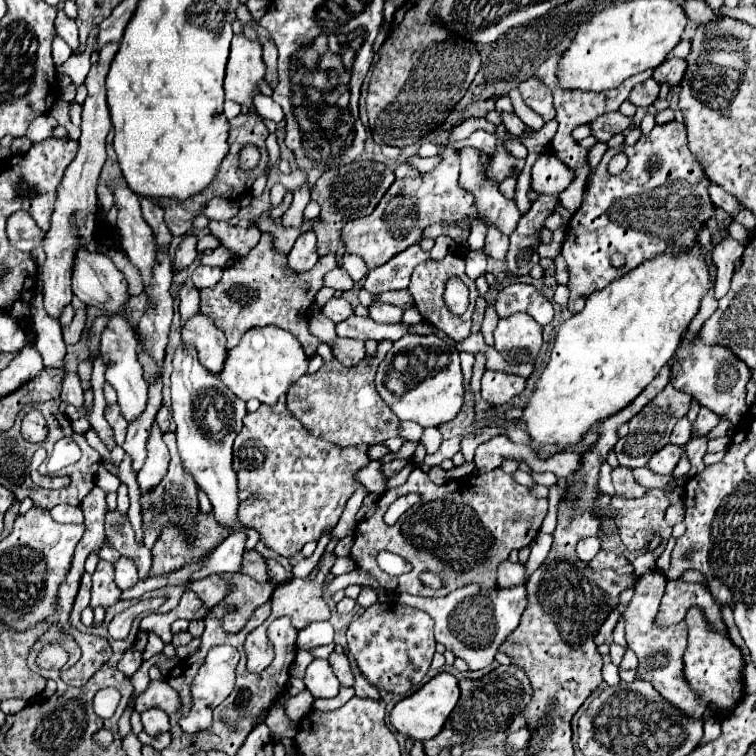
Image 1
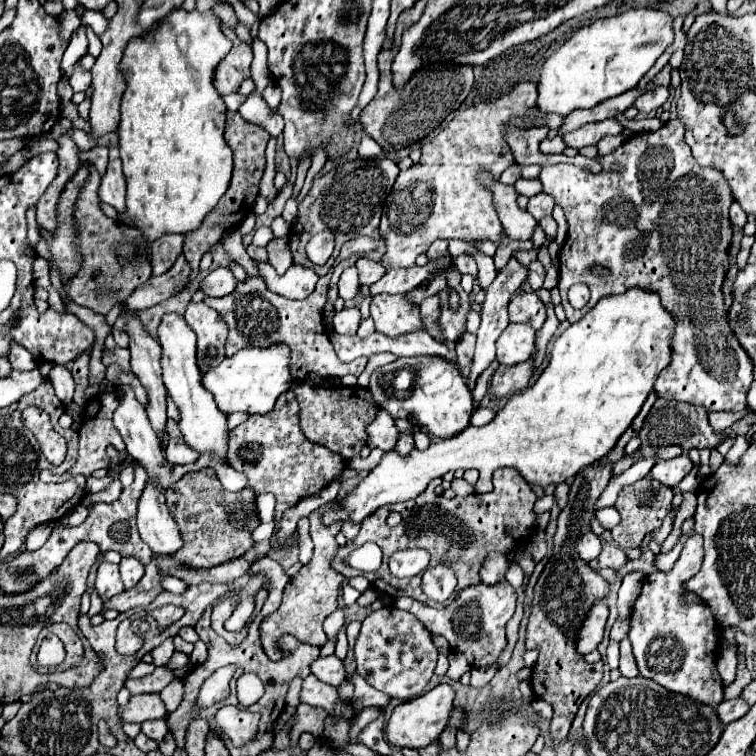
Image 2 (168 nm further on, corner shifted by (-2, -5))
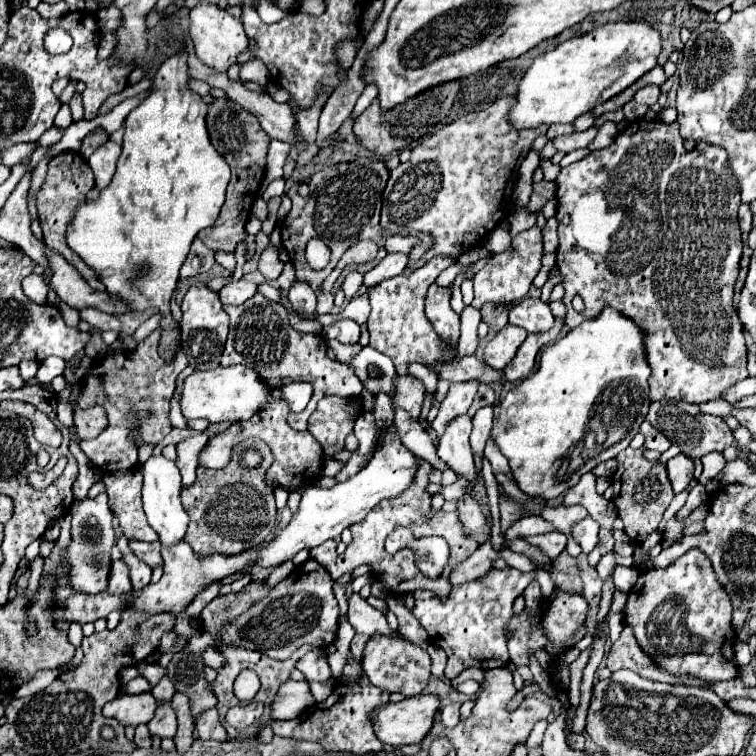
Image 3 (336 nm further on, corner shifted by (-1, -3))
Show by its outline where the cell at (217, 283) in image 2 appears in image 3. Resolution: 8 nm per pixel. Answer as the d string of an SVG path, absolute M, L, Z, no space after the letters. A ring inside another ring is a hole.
M238 279L220 289L220 301L224 305L242 305L256 293L258 293L258 285L246 281L246 279Z

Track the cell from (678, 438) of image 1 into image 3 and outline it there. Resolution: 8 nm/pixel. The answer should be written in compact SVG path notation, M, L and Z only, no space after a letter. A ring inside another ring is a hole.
M644 421L644 423L642 423L640 433L644 433L644 435L646 435L646 447L648 447L648 449L654 449L654 451L664 453L664 451L671 446L671 443L666 439L666 436L654 435L652 425L648 425L648 421Z

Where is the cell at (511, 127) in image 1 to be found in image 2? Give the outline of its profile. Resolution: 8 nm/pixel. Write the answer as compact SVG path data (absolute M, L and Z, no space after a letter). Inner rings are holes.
M557 135L555 139L543 139L541 141L541 153L563 153L567 149L567 145L565 145L565 141Z

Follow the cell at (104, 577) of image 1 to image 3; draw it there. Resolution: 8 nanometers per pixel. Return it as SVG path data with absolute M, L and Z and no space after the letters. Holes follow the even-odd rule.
M114 561L110 569L110 579L108 579L108 593L112 595L122 595L132 591L130 583L130 571L124 561Z

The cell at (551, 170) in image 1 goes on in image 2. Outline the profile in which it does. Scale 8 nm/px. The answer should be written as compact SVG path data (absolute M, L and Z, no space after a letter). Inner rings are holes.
M679 119L667 121L657 131L629 137L615 153L603 157L601 165L603 171L597 175L567 163L543 165L539 175L543 193L551 195L555 203L563 207L569 225L567 241L559 253L559 291L567 321L579 321L605 295L623 293L631 287L657 289L661 303L665 303L677 319L671 363L657 377L657 395L701 405L707 411L743 411L747 407L747 391L753 383L753 361L739 347L737 337L727 323L727 309L721 295L721 283L727 271L727 249L731 243L729 203L733 201L723 175L713 167L701 167L693 159L691 149L685 143L685 127ZM613 163L619 163L619 171L611 171ZM591 265L603 265L611 273L599 277L589 273ZM575 283L585 283L591 289L591 299L583 309L573 309L567 299L567 291Z

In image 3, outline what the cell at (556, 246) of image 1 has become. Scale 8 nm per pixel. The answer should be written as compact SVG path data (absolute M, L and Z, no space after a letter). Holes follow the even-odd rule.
M498 227L498 229L494 229L494 231L489 233L484 246L491 253L500 253L500 251L504 251L510 245L510 241L512 241L510 227L508 229Z

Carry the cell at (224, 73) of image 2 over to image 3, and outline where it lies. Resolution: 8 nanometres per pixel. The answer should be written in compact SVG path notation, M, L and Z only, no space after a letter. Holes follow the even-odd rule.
M200 1L196 7L190 9L190 39L194 41L196 55L202 63L206 63L212 69L228 71L230 65L236 63L236 57L248 47L248 39L244 33L244 27L238 19L234 19L230 13L220 9L214 3Z

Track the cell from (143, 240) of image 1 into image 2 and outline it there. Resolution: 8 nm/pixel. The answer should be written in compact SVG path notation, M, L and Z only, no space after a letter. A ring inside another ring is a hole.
M119 159L109 163L107 173L101 179L99 195L101 195L101 201L113 205L117 213L125 213L125 175L121 171Z

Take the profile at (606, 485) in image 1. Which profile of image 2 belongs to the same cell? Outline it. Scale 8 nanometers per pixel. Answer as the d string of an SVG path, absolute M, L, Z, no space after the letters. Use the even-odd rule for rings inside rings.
M603 507L603 509L597 511L595 517L597 517L599 523L605 525L607 529L611 529L611 527L615 527L615 525L619 523L619 513L617 513L615 507Z

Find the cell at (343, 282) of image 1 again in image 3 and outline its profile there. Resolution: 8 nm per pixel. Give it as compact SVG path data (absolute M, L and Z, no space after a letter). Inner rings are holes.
M350 271L348 275L346 275L346 279L344 279L344 285L342 285L342 289L344 289L344 293L346 293L346 299L352 299L358 291L360 291L360 287L362 287L362 273L358 273L358 271Z

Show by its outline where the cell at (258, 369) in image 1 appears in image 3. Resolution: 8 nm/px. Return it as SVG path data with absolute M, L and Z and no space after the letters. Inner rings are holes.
M230 365L230 367L216 367L208 371L194 371L184 379L182 393L180 393L180 407L184 419L206 419L210 423L220 421L246 421L252 417L260 403L264 403L270 395L270 389L262 385L264 381L258 381L256 371L244 367L244 365Z

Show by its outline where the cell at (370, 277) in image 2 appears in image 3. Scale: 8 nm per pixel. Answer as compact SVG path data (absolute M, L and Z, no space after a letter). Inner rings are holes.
M390 253L370 273L364 275L364 285L366 287L374 287L374 285L382 283L384 279L392 279L392 277L400 275L406 269L406 265L408 265L408 255Z

